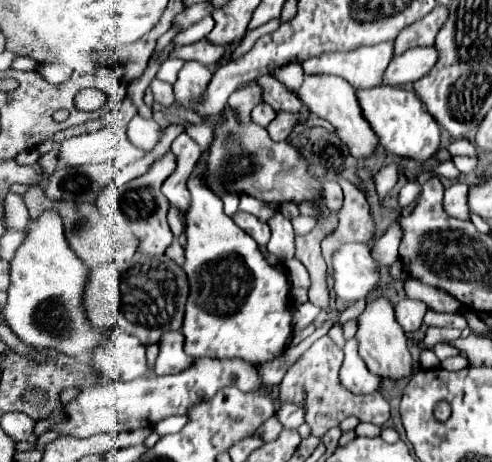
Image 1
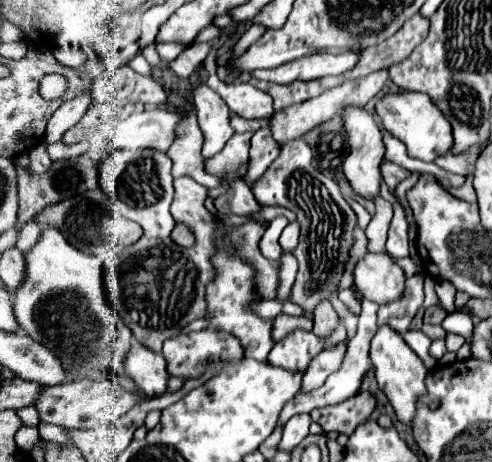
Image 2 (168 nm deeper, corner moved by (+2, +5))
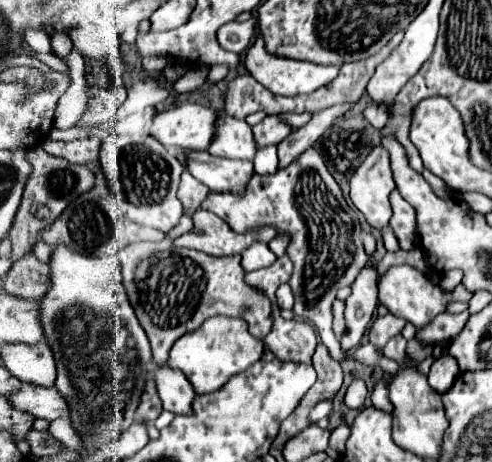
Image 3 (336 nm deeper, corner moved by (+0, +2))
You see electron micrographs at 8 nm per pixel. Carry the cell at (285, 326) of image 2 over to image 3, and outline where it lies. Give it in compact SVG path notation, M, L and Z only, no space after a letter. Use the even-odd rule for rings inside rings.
M172 239L158 243L132 243L118 253L122 263L124 285L142 327L152 343L154 363L166 365L168 351L184 333L198 329L208 317L228 315L242 317L250 325L254 337L264 339L272 329L270 301L244 283L240 255L212 257L202 251L174 247Z

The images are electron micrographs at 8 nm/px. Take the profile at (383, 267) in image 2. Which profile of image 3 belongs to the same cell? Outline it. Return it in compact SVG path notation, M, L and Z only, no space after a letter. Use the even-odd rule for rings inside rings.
M398 265L390 267L388 273L378 281L378 301L390 309L392 315L402 317L416 325L416 329L422 329L428 325L436 315L444 313L448 303L452 301L464 301L468 303L468 289L464 285L458 285L454 291L444 291L440 285L434 285L422 271L410 267L410 265Z

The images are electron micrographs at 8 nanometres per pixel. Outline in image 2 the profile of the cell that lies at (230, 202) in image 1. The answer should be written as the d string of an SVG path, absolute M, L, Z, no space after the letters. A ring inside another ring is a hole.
M202 80L192 86L192 100L194 106L198 106L198 124L204 132L202 156L208 160L216 156L224 148L226 140L234 134L228 124L228 106Z

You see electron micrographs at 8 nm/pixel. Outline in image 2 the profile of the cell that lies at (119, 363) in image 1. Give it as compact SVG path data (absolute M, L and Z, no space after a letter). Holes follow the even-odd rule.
M134 342L128 352L128 358L124 360L124 370L144 394L164 394L168 374L166 360L162 354L140 346L140 342Z

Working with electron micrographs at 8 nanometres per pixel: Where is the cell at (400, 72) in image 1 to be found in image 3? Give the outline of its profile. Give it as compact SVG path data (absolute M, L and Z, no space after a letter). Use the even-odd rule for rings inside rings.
M334 105L334 107L328 107L320 113L314 113L312 121L296 131L292 131L284 141L278 143L278 157L280 157L280 163L278 167L286 167L290 165L292 161L296 161L302 151L310 149L320 137L322 133L332 125L332 121L340 115L344 115L352 105Z

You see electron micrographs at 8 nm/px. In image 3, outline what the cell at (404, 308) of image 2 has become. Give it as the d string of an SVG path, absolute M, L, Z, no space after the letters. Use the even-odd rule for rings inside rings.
M394 315L378 317L378 319L372 323L372 329L370 329L370 333L368 333L368 339L370 339L370 343L372 343L376 349L382 349L390 337L394 337L394 335L398 335L398 333L402 331L404 325L406 325L406 321L400 319L400 317L394 317Z

